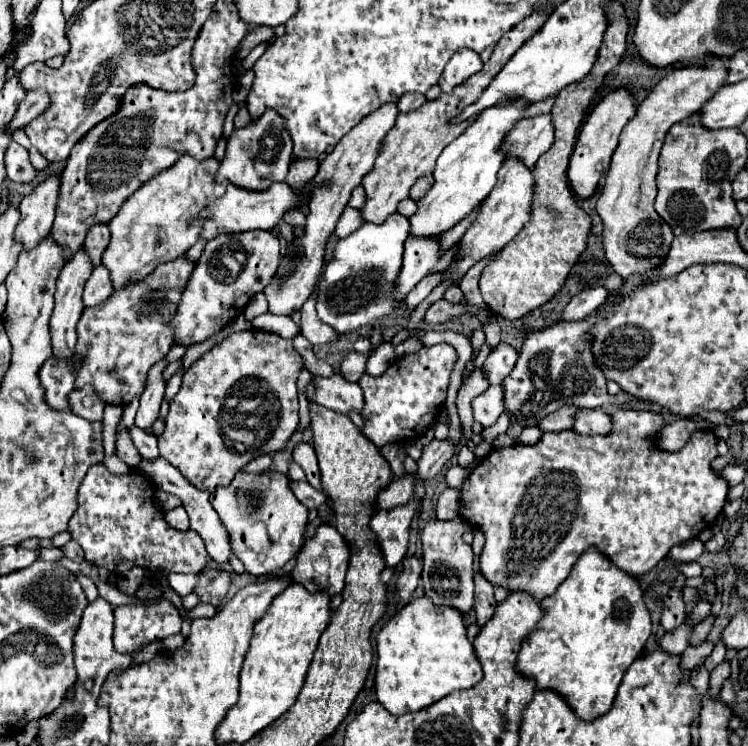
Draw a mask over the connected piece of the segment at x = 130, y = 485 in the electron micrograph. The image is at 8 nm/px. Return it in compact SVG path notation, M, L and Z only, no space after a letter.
M105 464L91 466L79 486L77 510L69 520L69 532L83 548L85 560L111 574L125 574L133 566L149 568L155 574L201 572L207 564L203 540L195 530L171 528L163 512L153 506L153 500L155 488L137 470L115 476Z

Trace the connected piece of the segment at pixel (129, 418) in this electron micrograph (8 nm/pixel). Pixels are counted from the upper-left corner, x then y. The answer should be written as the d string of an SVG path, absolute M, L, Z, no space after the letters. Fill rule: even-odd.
M135 397L127 406L124 406L123 418L117 424L117 432L121 432L123 428L127 428L127 425L133 425L136 412L139 408L139 397Z

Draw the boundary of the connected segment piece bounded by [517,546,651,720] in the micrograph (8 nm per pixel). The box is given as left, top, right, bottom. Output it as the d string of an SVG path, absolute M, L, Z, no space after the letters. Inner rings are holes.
M591 546L579 556L569 578L557 588L553 596L545 598L543 602L543 608L547 608L547 612L537 622L531 636L523 640L523 648L517 658L517 670L525 676L533 676L537 688L551 688L563 694L579 718L593 720L611 708L627 668L643 650L651 634L651 616L643 600L641 582L617 568L605 554Z

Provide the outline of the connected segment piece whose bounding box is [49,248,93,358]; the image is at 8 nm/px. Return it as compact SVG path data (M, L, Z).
M85 248L77 250L77 254L65 264L65 268L61 270L59 278L57 278L57 292L55 292L55 308L49 320L49 330L51 330L51 340L53 340L53 354L57 358L65 358L67 354L75 352L75 342L77 342L77 334L75 334L75 326L81 318L81 312L85 308L83 304L83 288L85 282L89 280L93 272L93 262L87 254Z

